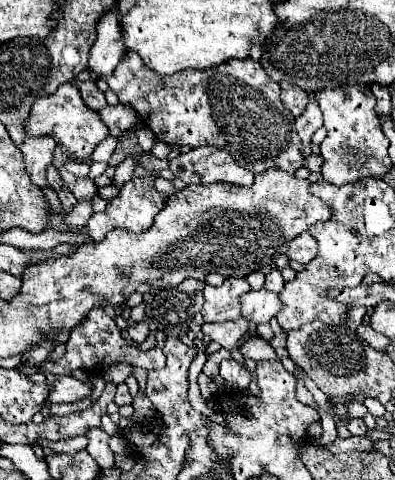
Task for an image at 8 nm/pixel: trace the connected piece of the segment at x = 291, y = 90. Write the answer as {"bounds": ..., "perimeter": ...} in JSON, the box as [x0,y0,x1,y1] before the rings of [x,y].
{"bounds":[279,83,307,117],"perimeter":[[[279,83],[281,85],[281,101],[283,105],[295,115],[299,117],[303,111],[305,111],[305,105],[307,105],[307,93],[293,85],[293,83]]]}

